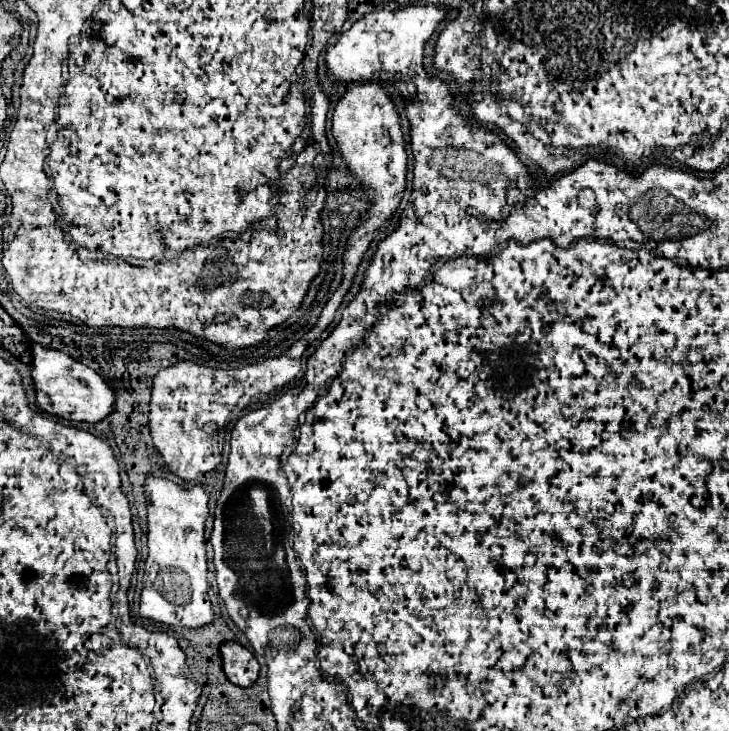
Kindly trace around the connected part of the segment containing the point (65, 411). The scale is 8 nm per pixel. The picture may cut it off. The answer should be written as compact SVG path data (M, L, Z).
M31 344L31 378L37 406L53 416L71 422L99 422L113 410L115 396L109 384L95 370L83 366L61 350Z

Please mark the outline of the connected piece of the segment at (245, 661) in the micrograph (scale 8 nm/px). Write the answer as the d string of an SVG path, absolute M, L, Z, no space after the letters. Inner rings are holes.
M229 640L221 644L219 652L223 662L223 672L233 684L247 688L257 680L259 662L253 656L253 652L249 652L245 646L241 646L235 640Z

